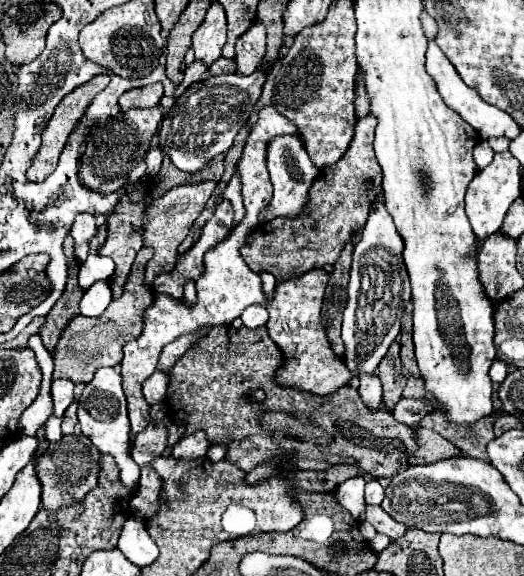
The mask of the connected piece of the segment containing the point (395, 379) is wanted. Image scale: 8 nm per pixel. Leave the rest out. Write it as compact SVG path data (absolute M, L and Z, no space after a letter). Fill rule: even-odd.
M396 339L376 369L376 375L380 377L382 387L384 387L384 403L388 409L394 409L406 385L406 377L402 375L402 363L400 363L398 353L400 353L400 343Z

